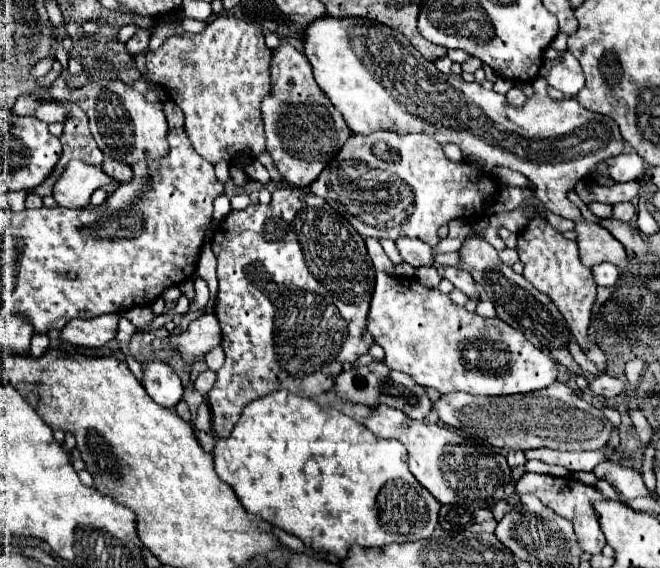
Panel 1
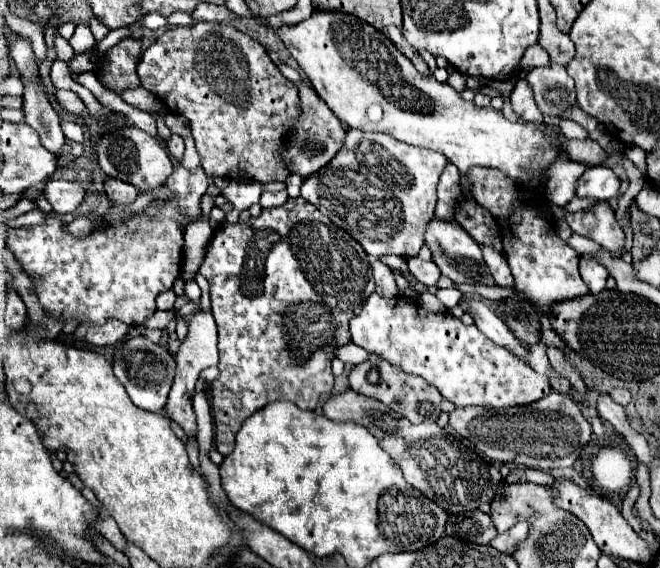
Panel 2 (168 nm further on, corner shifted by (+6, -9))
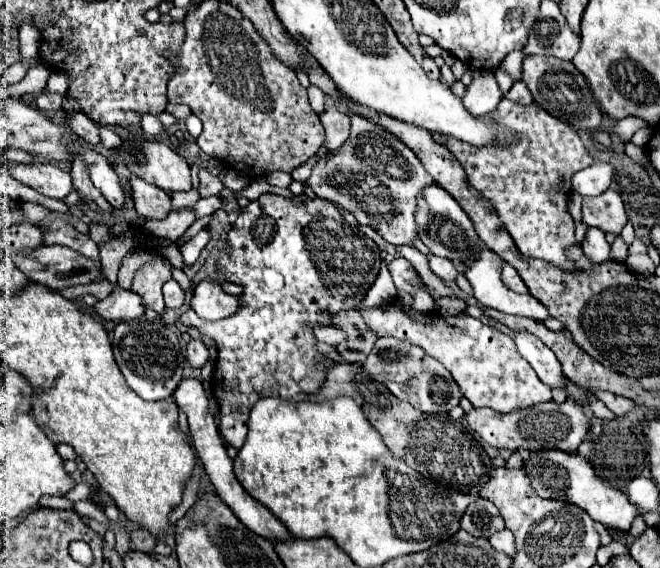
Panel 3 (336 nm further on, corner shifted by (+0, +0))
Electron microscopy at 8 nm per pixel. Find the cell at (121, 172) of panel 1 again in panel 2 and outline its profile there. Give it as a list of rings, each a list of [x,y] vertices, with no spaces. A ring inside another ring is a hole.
[[[107,177],[105,183],[105,193],[111,201],[117,201],[117,203],[131,203],[137,199],[137,189],[125,181],[119,181],[119,179],[111,179]]]

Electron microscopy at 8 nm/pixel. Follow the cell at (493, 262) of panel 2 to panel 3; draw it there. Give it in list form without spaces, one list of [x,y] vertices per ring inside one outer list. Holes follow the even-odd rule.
[[[505,264],[505,266],[503,266],[503,274],[501,274],[501,278],[503,278],[505,286],[507,286],[507,288],[511,288],[513,292],[527,294],[527,286],[525,286],[525,282],[521,280],[521,276],[517,274],[517,270],[515,270],[513,266]]]

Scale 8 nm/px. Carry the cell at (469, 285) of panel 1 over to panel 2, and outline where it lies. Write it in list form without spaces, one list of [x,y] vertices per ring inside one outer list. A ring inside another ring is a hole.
[[[463,299],[463,301],[469,309],[469,315],[473,317],[475,325],[479,327],[479,331],[483,331],[497,345],[511,349],[519,359],[527,361],[527,349],[523,345],[519,345],[519,341],[513,337],[513,333],[507,329],[507,325],[483,301],[477,301],[477,299]]]

